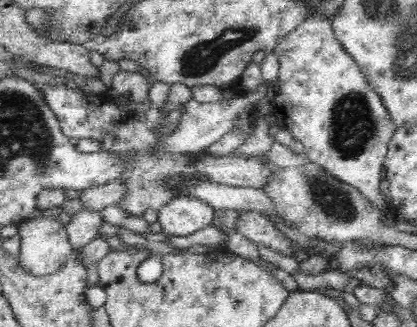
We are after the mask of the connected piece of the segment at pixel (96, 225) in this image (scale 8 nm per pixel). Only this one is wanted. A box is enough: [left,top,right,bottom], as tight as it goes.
[66,210,102,249]

